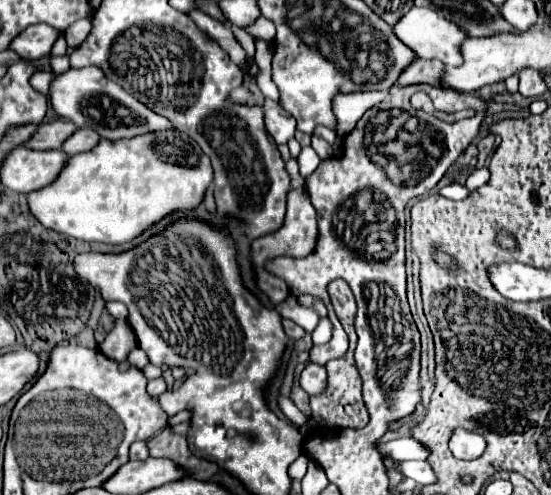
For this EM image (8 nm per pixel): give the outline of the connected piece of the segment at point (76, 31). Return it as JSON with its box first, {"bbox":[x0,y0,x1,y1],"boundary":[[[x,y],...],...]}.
{"bbox":[65,19,91,45],"boundary":[[[81,19],[77,23],[73,23],[67,31],[65,31],[65,39],[69,45],[81,45],[81,41],[85,41],[85,37],[91,33],[91,21],[89,19]]]}

